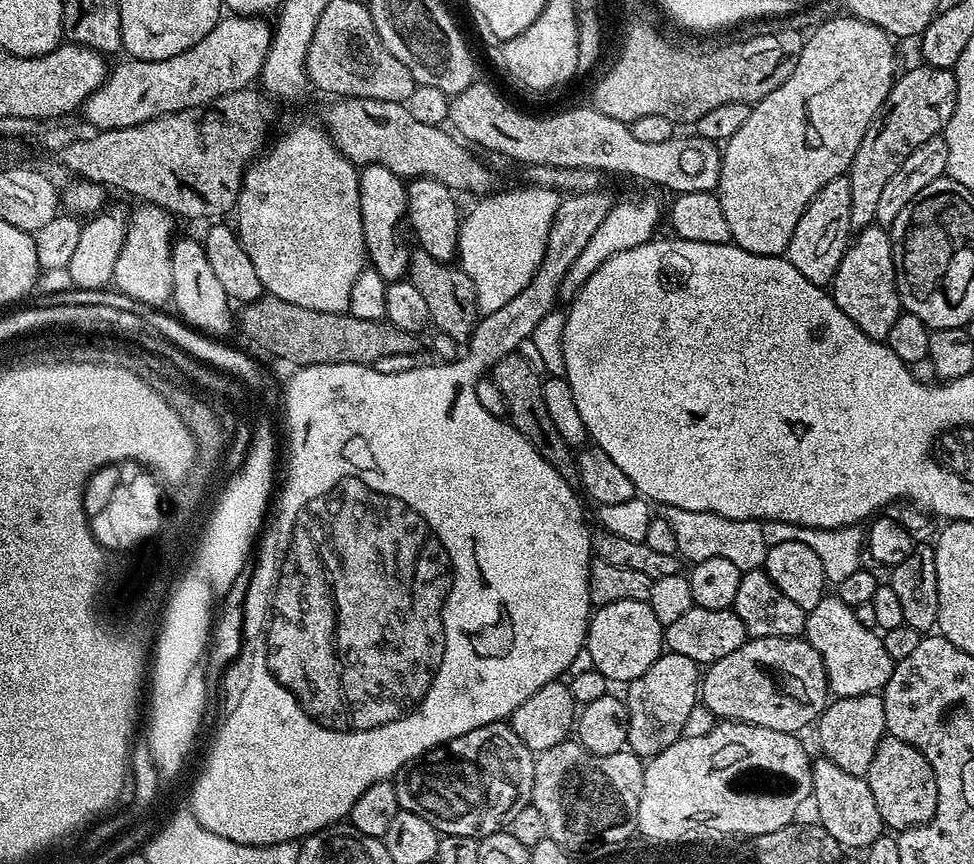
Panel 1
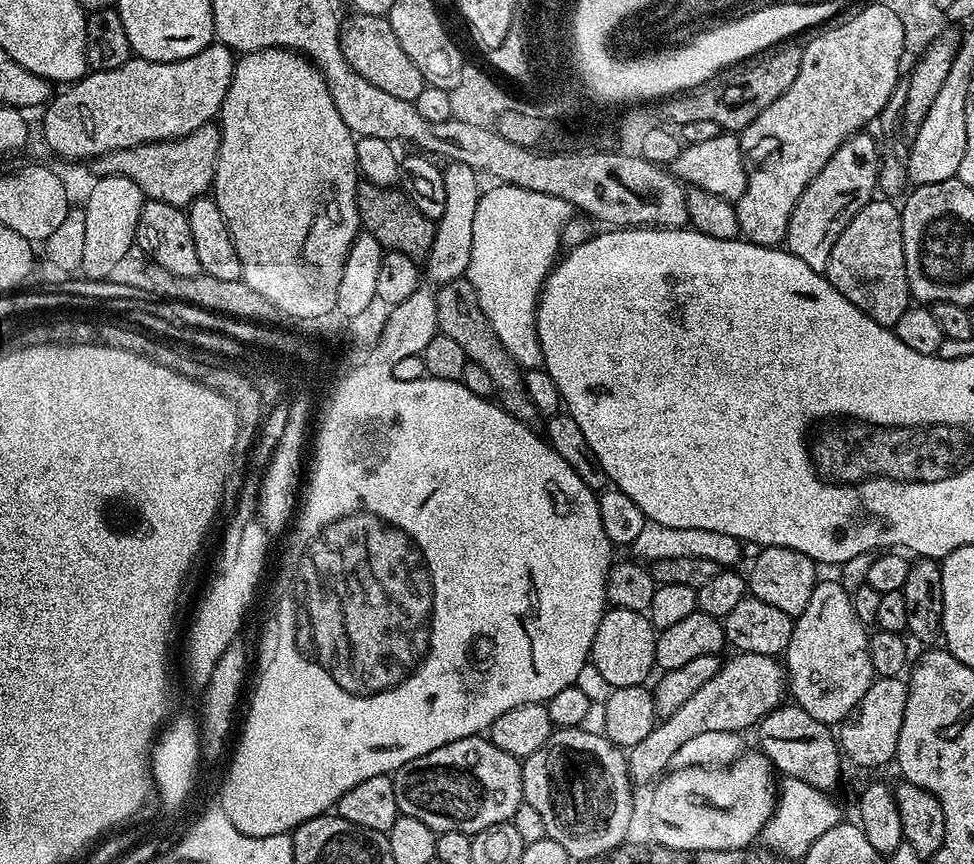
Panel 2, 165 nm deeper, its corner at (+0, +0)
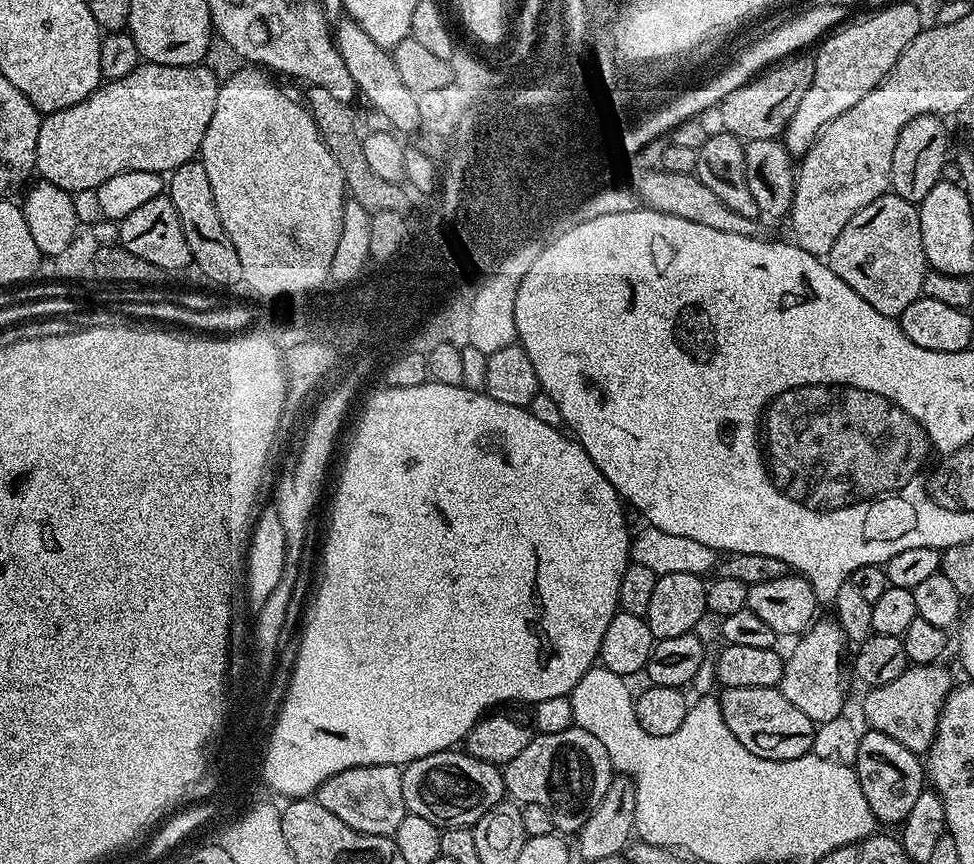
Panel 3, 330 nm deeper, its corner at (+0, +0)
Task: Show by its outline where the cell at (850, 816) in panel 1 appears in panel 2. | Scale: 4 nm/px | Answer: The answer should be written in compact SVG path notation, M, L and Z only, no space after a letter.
M785 703L775 708L766 718L762 718L754 729L754 735L760 739L759 751L763 752L777 773L785 772L785 777L825 790L832 790L839 782L842 749L833 729L818 722L818 718L810 718L810 714L797 708L795 703Z

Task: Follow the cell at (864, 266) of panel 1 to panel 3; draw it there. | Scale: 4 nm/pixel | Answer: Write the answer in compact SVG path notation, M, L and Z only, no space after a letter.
M891 190L874 198L870 206L862 206L862 210L858 210L858 214L846 222L842 234L838 234L838 239L834 241L826 263L834 270L834 274L838 274L838 278L842 278L842 282L846 282L846 286L850 286L850 290L854 290L854 294L866 298L866 302L870 302L878 314L898 318L906 306L910 306L910 302L920 299L924 290L924 277L930 271L922 246L922 226L917 205Z

